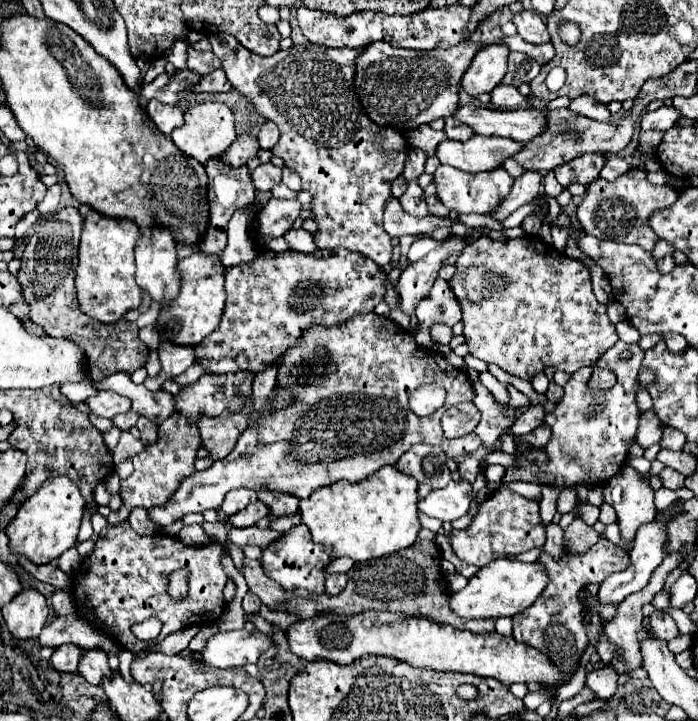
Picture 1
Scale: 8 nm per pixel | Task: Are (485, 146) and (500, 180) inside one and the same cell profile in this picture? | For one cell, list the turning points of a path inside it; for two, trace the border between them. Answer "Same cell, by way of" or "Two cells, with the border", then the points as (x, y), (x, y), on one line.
Two cells, with the border (441, 164), (450, 167), (455, 167), (460, 171), (465, 171), (466, 173), (471, 174), (493, 171), (494, 169), (499, 169), (500, 167), (504, 166)

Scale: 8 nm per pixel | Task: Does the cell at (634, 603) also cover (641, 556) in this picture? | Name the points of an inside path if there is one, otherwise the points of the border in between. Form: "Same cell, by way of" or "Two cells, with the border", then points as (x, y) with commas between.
Two cells, with the border (617, 606), (628, 595), (633, 595), (648, 585), (650, 577), (661, 566), (667, 553)

